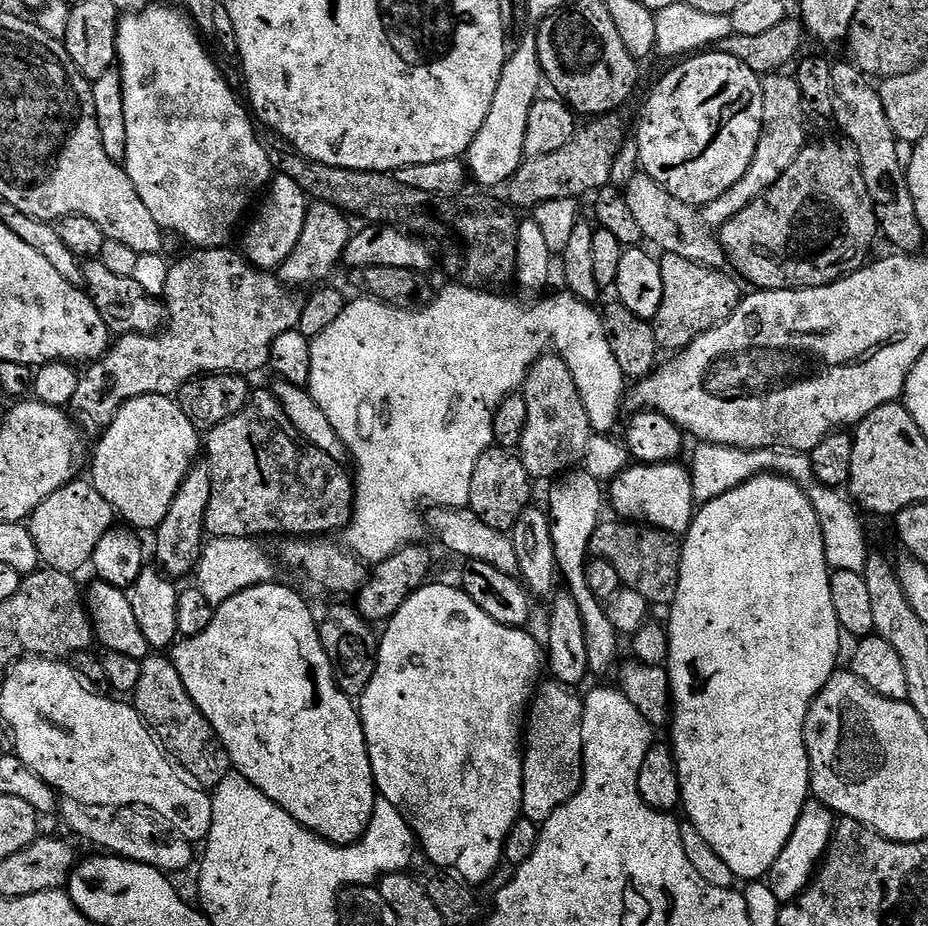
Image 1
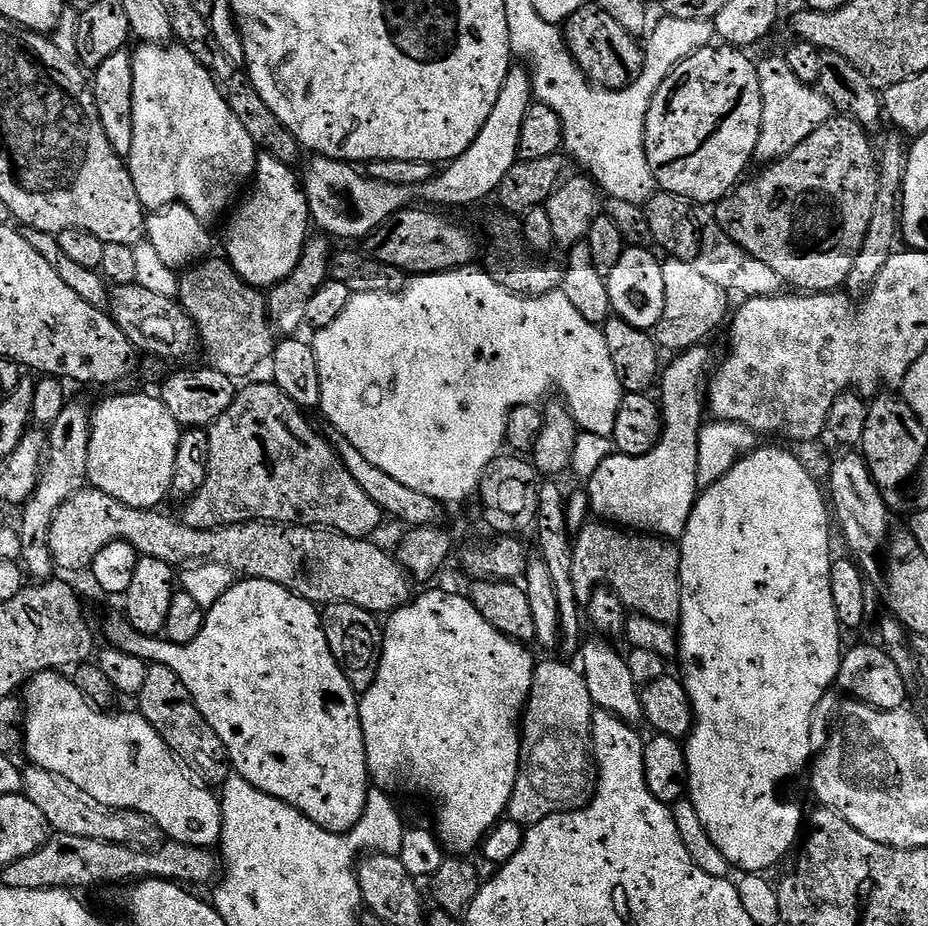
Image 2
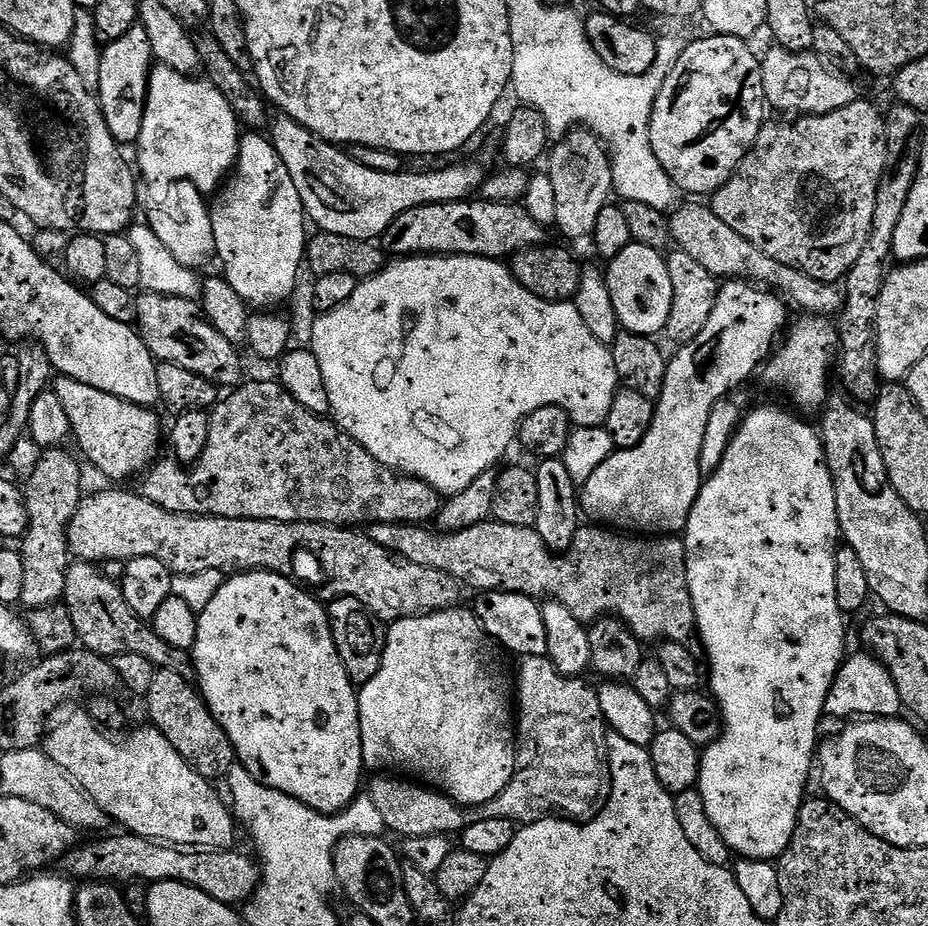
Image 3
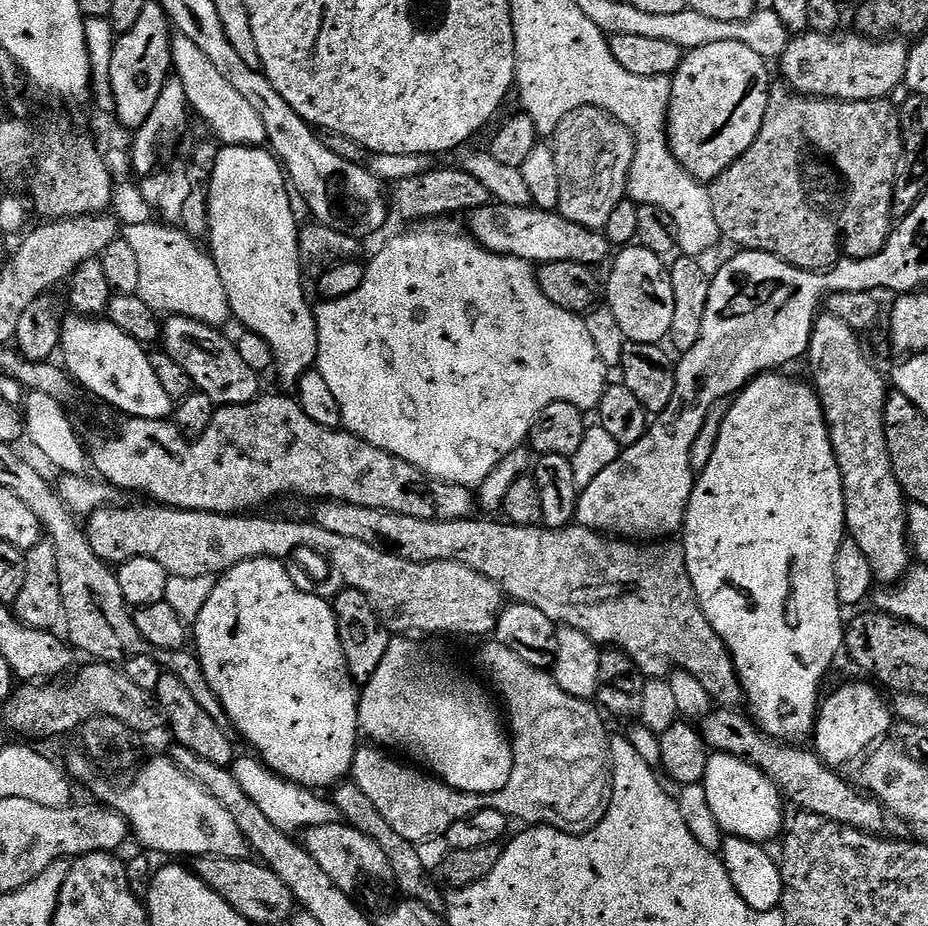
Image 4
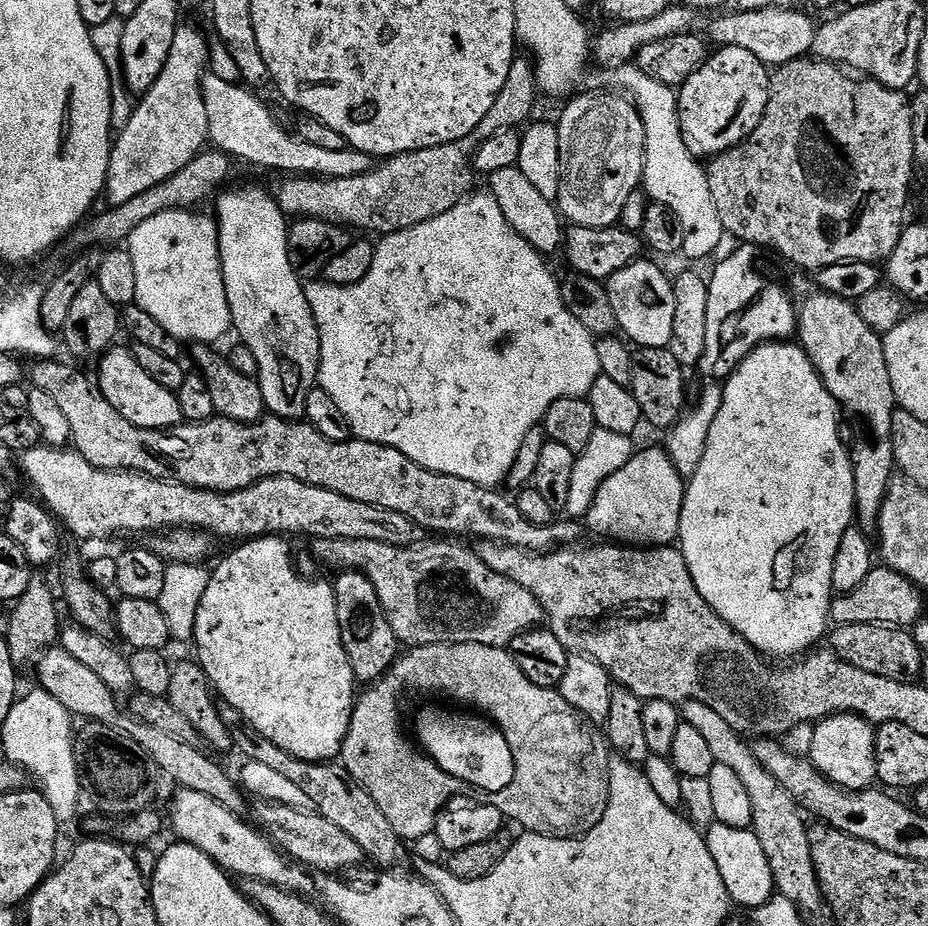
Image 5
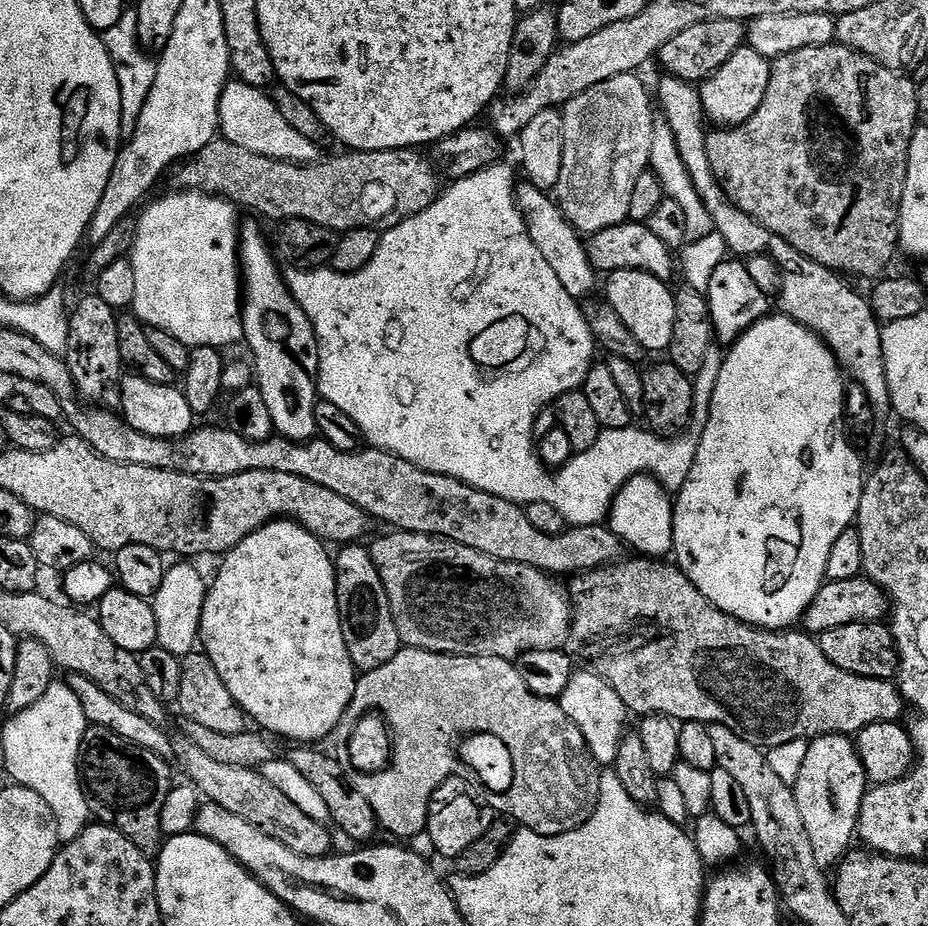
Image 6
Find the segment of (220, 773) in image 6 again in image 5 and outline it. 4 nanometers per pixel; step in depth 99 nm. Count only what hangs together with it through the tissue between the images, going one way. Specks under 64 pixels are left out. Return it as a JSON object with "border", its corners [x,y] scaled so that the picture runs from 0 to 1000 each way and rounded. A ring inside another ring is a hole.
{"border":[[[280,866],[275,869],[276,886],[286,903],[310,925],[311,929],[328,934],[341,944],[371,944],[374,937],[393,932],[394,925],[390,914],[377,905],[377,901],[364,896],[347,883],[344,876],[324,875],[315,868],[295,868]]]}

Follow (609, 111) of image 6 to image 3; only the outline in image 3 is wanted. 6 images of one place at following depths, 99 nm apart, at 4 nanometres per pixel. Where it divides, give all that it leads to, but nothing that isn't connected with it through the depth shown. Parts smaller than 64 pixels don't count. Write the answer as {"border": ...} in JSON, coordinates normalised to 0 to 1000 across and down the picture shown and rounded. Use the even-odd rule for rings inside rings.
{"border":[[[616,145],[600,156],[603,157],[594,161],[588,181],[588,188],[597,197],[598,245],[603,246],[605,253],[612,259],[633,260],[644,240],[644,231],[649,231],[662,212],[659,174],[655,161],[637,145]]]}

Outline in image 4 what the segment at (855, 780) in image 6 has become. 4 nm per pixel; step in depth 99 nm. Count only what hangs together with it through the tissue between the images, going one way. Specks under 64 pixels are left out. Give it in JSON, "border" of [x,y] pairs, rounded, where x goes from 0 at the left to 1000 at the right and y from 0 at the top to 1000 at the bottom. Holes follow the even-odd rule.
{"border":[[[931,738],[935,739],[907,740],[893,756],[891,753],[881,766],[877,787],[877,811],[898,832],[908,830],[908,825],[921,826],[936,809],[952,800],[948,798],[956,790],[958,794],[962,789],[963,770],[958,757],[953,757],[954,748],[943,738]]]}

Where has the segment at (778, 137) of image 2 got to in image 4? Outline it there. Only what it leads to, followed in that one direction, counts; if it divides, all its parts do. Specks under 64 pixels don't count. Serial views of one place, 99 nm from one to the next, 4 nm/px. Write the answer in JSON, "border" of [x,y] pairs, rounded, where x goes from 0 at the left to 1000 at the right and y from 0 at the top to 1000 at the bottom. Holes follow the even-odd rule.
{"border":[[[874,32],[855,38],[838,66],[844,90],[855,99],[885,108],[933,110],[960,105],[960,99],[974,91],[980,49],[970,41],[941,43],[926,37],[909,38],[887,39]]]}

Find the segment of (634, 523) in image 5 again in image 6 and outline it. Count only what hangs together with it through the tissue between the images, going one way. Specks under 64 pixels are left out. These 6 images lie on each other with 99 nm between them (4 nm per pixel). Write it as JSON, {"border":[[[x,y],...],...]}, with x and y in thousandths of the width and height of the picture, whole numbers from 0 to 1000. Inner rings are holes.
{"border":[[[681,514],[664,530],[654,569],[670,584],[673,593],[694,603],[720,603],[726,596],[726,540],[705,514]]]}

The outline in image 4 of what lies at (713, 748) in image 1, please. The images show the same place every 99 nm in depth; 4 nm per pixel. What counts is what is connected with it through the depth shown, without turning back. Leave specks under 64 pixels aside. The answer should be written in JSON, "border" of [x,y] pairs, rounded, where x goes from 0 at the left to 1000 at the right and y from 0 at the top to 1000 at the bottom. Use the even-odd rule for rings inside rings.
{"border":[[[824,404],[809,410],[798,423],[793,424],[784,436],[784,446],[774,464],[774,477],[769,482],[769,490],[765,490],[765,499],[749,515],[741,554],[735,571],[735,586],[739,598],[739,611],[744,620],[744,629],[750,638],[752,650],[774,689],[784,700],[789,714],[793,716],[793,727],[797,730],[797,739],[802,742],[804,760],[810,763],[808,773],[819,787],[837,801],[862,801],[865,795],[876,794],[881,766],[886,759],[884,738],[892,730],[901,707],[906,707],[909,700],[911,666],[905,666],[907,653],[903,646],[903,637],[899,629],[899,603],[903,598],[903,590],[912,582],[909,569],[909,526],[903,499],[899,495],[899,486],[894,477],[892,458],[888,454],[888,441],[879,429],[878,419],[870,414],[861,415],[858,410],[845,406],[849,404]],[[781,812],[764,815],[758,849],[761,853],[761,863],[765,865],[765,875],[769,875],[774,892],[784,903],[793,903],[823,914],[828,911],[827,907],[834,906],[836,902],[837,906],[846,897],[847,868],[841,853],[827,836],[811,825]]]}

